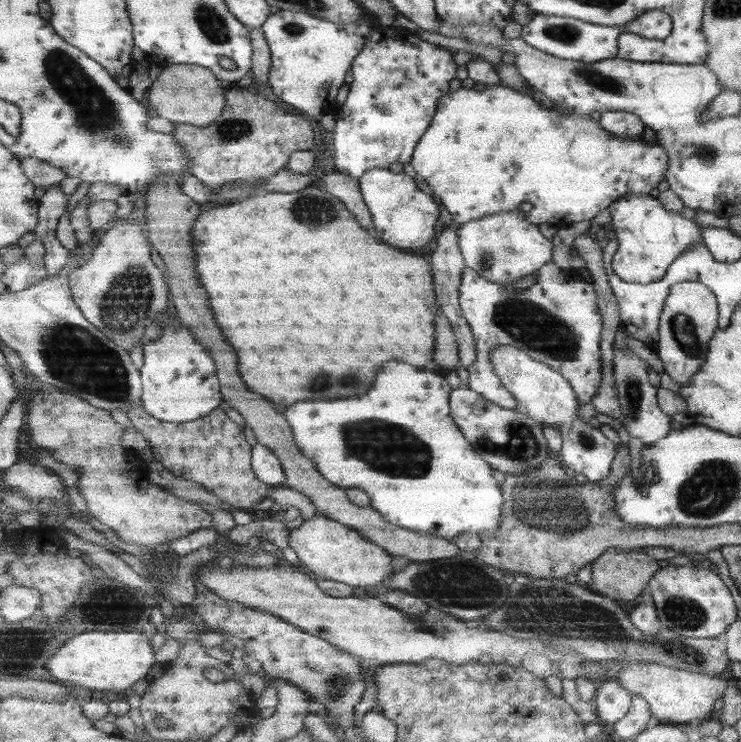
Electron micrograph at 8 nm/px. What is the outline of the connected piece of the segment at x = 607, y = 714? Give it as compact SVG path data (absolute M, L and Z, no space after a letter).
M613 679L601 682L593 702L595 712L606 724L618 722L631 705L632 696Z

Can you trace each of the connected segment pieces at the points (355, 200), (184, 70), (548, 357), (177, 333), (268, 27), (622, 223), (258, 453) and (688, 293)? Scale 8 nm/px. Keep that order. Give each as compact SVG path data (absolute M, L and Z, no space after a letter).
M338 168L328 172L324 180L326 182L326 191L342 200L356 214L356 218L360 218L360 224L366 226L366 230L370 230L374 234L374 230L376 230L374 216L372 216L372 211L363 196L361 190L362 180L354 178L352 174L344 174Z
M172 64L165 67L149 90L149 104L154 114L164 116L175 124L208 127L222 117L228 106L227 83L221 81L212 69L200 65Z
M555 262L544 266L538 280L528 288L501 286L470 266L464 270L461 305L478 343L478 362L468 369L470 388L484 398L509 410L520 410L520 401L506 388L494 370L492 353L496 345L510 344L528 351L540 362L548 363L568 379L581 405L590 403L603 384L603 352L600 342L600 316L596 314L594 285L582 284L578 272L562 269Z
M176 316L175 322L165 318L163 332L166 336L160 340L148 342L144 347L145 364L142 367L144 382L144 404L148 412L166 422L190 422L220 409L226 401L222 396L222 383L218 378L218 368L214 358L210 356L208 348L198 344L194 334L178 324L181 322Z
M281 9L271 14L263 29L273 54L269 82L275 94L285 103L294 104L299 114L322 118L338 109L340 88L346 84L346 76L368 45L375 26L366 20L362 24L340 24L314 14Z
M627 195L609 208L612 221L607 229L619 242L611 267L624 282L648 284L659 280L688 245L702 241L696 221L669 212L650 195Z
M258 442L253 446L253 466L262 481L270 484L282 484L288 480L287 470L279 455L272 447Z
M678 282L670 286L664 308L659 316L659 342L657 355L663 362L664 371L674 382L686 386L702 368L708 352L708 342L718 329L718 304L715 294L702 282Z

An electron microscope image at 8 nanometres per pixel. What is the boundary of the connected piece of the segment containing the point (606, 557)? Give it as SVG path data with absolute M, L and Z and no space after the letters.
M608 549L591 564L592 584L590 585L602 596L616 600L634 600L640 598L642 591L648 588L650 578L659 569L658 560L650 558L643 550Z

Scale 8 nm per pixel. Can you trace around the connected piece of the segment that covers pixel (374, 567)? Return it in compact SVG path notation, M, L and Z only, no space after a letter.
M322 513L293 530L291 545L298 551L302 562L316 578L338 580L350 586L378 586L394 572L392 554L383 546L368 540L360 531Z

